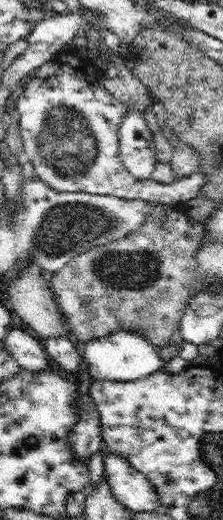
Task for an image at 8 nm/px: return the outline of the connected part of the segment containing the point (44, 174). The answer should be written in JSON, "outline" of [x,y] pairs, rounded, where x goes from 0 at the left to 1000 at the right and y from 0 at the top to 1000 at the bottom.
{"outline":[[[336,94],[283,96],[278,100],[265,98],[224,117],[202,117],[193,125],[157,129],[139,140],[152,140],[148,152],[121,162],[108,177],[72,194],[72,208],[85,213],[85,219],[76,221],[81,237],[108,281],[103,310],[139,312],[152,319],[152,337],[193,346],[193,350],[220,356],[224,362],[256,365],[256,369],[381,369],[444,375],[471,373],[543,379],[552,383],[641,383],[668,388],[700,388],[704,392],[794,392],[807,388],[834,388],[848,383],[874,383],[874,379],[892,375],[901,360],[910,360],[910,356],[919,356],[919,348],[928,348],[928,338],[901,335],[901,331],[865,331],[839,340],[798,346],[789,344],[776,352],[758,352],[758,356],[713,352],[677,342],[632,348],[628,344],[605,344],[605,340],[578,333],[578,327],[556,319],[556,313],[543,310],[529,296],[529,248],[552,233],[552,223],[565,219],[570,208],[543,192],[525,190],[516,185],[502,185],[480,173],[471,173],[471,167],[462,165],[462,144],[471,144],[471,137],[448,135],[448,131],[430,127],[408,113],[354,112],[350,96]]]}

